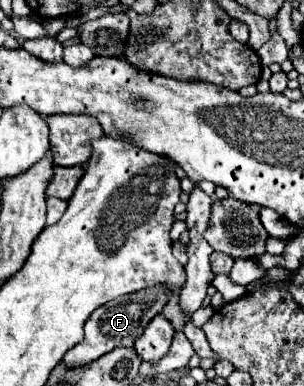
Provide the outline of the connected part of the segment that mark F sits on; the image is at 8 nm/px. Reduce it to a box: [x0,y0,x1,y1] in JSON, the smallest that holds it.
[62,286,168,368]

